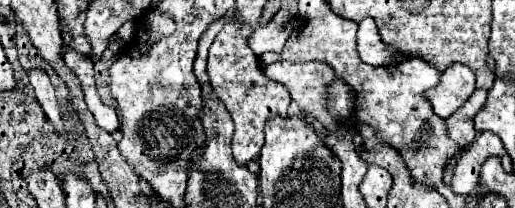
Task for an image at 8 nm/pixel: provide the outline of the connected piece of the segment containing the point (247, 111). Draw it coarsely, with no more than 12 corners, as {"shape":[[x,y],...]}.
{"shape":[[230,21],[208,53],[214,91],[232,113],[238,165],[260,155],[264,123],[290,93],[248,47],[256,27]]}

